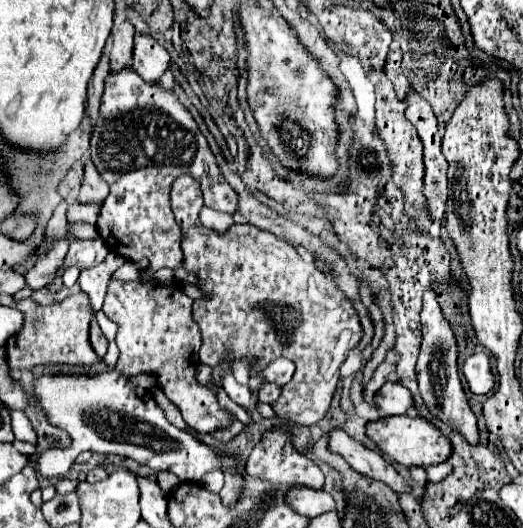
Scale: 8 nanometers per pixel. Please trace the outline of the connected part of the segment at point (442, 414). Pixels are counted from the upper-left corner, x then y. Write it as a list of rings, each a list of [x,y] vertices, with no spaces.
[[[428,289],[424,293],[424,305],[422,305],[422,349],[416,365],[416,375],[418,375],[418,385],[420,385],[420,395],[426,403],[426,407],[446,425],[454,427],[458,433],[466,437],[472,445],[478,441],[478,427],[476,427],[476,415],[472,413],[466,393],[462,389],[460,377],[458,377],[458,345],[456,345],[456,335],[452,331],[452,325],[448,319],[442,315],[442,309],[436,301],[436,293]]]

